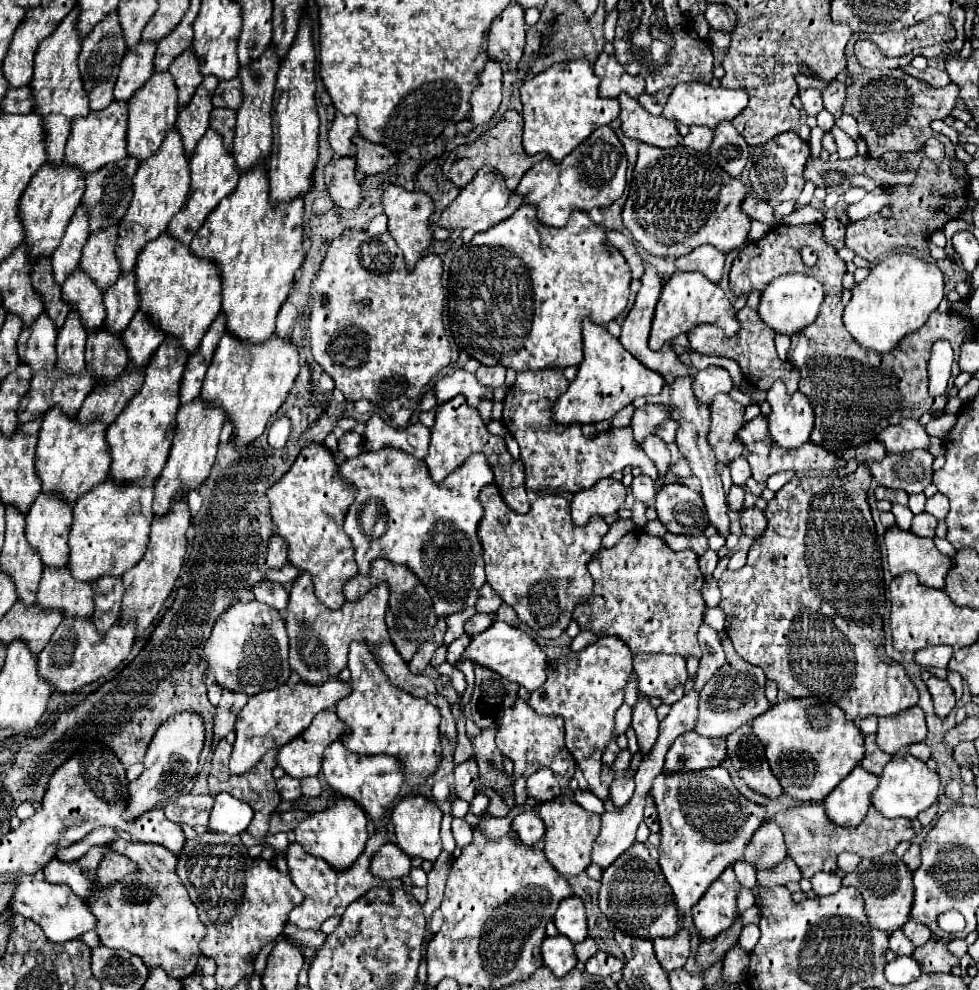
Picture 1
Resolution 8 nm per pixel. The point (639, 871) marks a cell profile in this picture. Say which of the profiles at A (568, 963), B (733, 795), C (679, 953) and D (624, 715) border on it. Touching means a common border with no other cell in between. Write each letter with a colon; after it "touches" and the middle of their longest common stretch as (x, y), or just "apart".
A: apart
B: touches (670, 886)
C: touches (667, 937)
D: apart

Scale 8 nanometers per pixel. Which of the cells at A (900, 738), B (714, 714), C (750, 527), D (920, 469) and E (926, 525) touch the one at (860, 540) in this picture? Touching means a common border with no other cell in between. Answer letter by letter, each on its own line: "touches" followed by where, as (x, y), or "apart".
A: touches (897, 713)
B: touches (745, 659)
C: touches (765, 526)
D: touches (869, 470)
E: apart

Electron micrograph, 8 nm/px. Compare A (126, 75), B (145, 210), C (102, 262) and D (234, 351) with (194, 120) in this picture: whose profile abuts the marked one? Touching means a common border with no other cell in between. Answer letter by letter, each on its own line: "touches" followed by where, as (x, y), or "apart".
A: apart
B: touches (182, 141)
C: apart
D: apart

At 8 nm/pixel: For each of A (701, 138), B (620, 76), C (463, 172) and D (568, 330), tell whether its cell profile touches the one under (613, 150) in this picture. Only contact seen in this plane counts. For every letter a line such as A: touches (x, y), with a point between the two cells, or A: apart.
A: apart
B: apart
C: touches (527, 171)
D: touches (552, 225)

